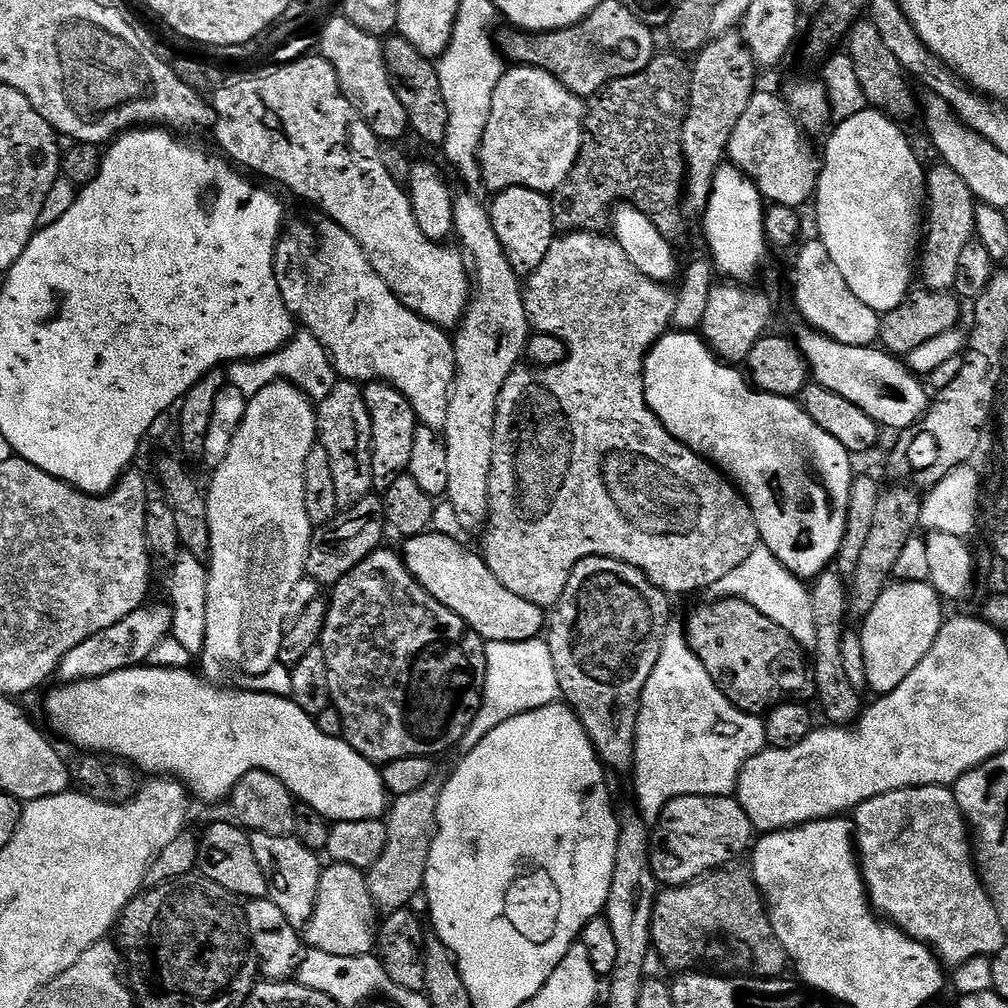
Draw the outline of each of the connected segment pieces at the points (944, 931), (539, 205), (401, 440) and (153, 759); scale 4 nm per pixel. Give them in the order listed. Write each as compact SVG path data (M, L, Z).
M935 784L921 788L903 788L878 798L863 800L854 810L854 843L868 889L869 905L885 921L901 928L919 944L926 944L945 965L957 966L970 958L989 958L1006 947L1006 930L992 904L974 863L970 829L951 787Z
M507 188L495 193L491 200L494 234L498 234L498 242L502 242L502 250L516 275L527 278L534 270L538 270L538 266L542 266L546 250L550 250L552 241L558 235L552 201L545 193L529 188Z
M368 382L363 385L366 398L366 410L370 410L370 422L372 423L372 487L377 493L384 493L398 482L398 478L408 475L410 466L410 453L414 446L414 434L418 427L418 421L414 414L414 406L394 386L383 382Z
M137 666L135 668L123 668L114 674L106 674L97 680L74 680L61 683L61 688L56 688L48 696L44 708L48 711L48 720L52 723L52 728L56 732L61 732L72 744L77 744L80 750L88 754L107 754L112 758L127 760L133 768L141 773L152 772L156 778L171 778L179 780L185 785L193 797L200 800L224 800L227 801L232 795L234 786L246 774L254 770L262 770L274 774L282 786L289 788L293 797L298 798L299 803L308 804L318 814L322 814L330 822L362 822L363 820L378 820L385 815L390 804L390 797L384 788L384 780L380 777L380 768L372 761L362 758L362 754L355 752L343 738L330 738L330 734L322 734L318 730L315 719L302 710L296 701L287 696L275 696L268 692L255 692L242 690L235 692L232 688L219 688L216 682L209 682L203 675L195 676L194 671L187 668L170 669L153 666Z

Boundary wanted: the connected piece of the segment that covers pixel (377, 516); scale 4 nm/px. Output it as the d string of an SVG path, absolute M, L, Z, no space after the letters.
M376 494L362 498L362 502L358 502L353 508L343 509L336 519L319 525L313 531L305 573L317 585L336 585L342 578L346 578L346 574L350 574L350 570L354 570L354 566L358 566L371 552L377 551L385 543L384 532L386 533L386 521L383 499Z

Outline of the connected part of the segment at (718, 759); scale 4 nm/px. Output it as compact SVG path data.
M669 623L658 666L640 699L636 727L636 800L644 823L652 826L674 798L731 796L742 766L764 751L764 720L741 712L718 690L704 663L688 648L683 623Z

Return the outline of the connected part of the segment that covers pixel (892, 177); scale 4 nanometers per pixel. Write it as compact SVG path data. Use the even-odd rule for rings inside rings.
M865 110L854 114L854 118L846 118L839 121L831 129L832 137L828 140L824 152L822 148L822 167L820 170L820 181L816 184L816 194L814 197L814 205L816 204L816 228L818 231L818 239L826 246L826 251L830 254L830 258L834 258L834 263L838 265L838 270L842 270L842 278L846 278L846 283L850 285L850 290L854 290L854 294L858 294L858 298L862 298L862 302L866 302L866 306L870 306L878 313L886 313L898 307L903 300L908 297L908 293L913 291L912 276L914 280L914 269L918 264L918 253L922 248L922 217L926 212L926 168L920 165L920 160L916 157L916 152L912 149L910 141L904 137L904 132L899 123L891 120L882 112L875 110Z

